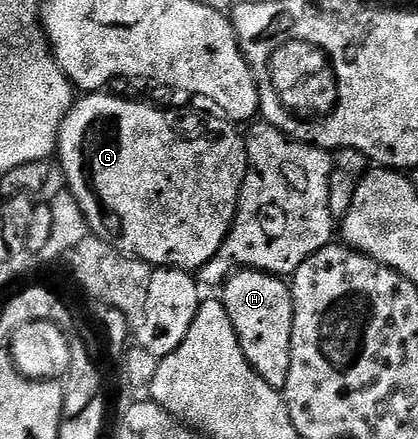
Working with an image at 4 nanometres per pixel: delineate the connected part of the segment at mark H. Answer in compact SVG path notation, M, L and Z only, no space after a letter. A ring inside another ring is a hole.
M240 269L221 288L221 302L239 338L249 365L270 387L281 389L289 381L291 338L293 337L293 301L290 286L280 276L264 271Z

